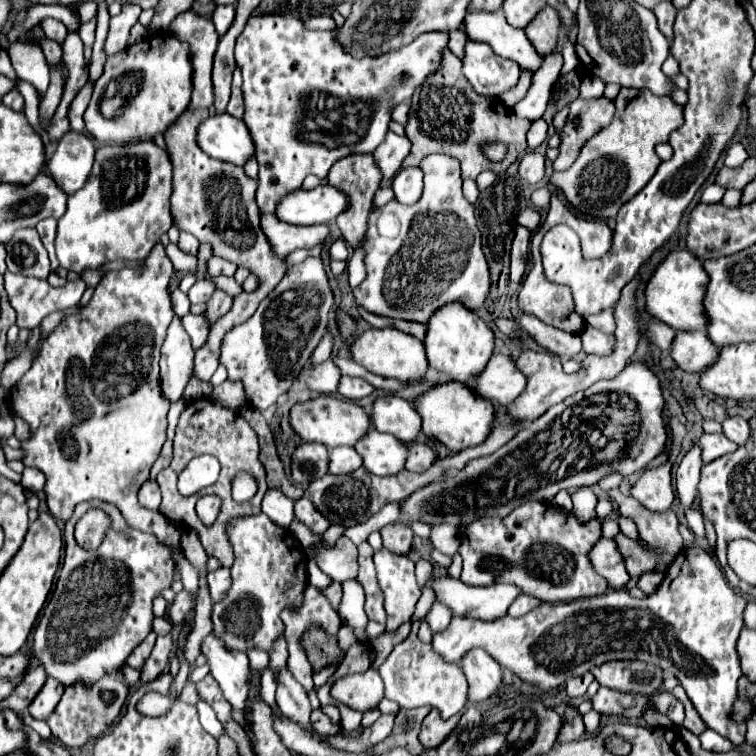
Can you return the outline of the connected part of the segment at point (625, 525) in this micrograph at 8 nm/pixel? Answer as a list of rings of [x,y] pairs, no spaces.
[[[621,516],[619,518],[619,526],[621,526],[621,532],[625,534],[625,536],[629,536],[629,538],[635,538],[635,540],[639,540],[645,548],[649,548],[641,538],[639,538],[639,532],[637,532],[637,526],[633,526],[633,520],[629,520],[629,518],[625,518],[625,516]]]

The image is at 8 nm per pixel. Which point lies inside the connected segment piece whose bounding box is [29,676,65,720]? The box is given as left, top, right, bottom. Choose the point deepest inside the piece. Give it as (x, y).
(46, 700)

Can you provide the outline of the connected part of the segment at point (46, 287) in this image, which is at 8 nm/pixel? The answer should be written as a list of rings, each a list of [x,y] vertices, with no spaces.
[[[5,274],[5,288],[9,292],[9,300],[11,306],[17,312],[17,326],[19,328],[35,328],[37,324],[41,324],[41,320],[51,314],[53,310],[65,310],[65,308],[73,308],[79,304],[83,292],[85,292],[85,282],[77,280],[77,282],[67,282],[61,288],[53,288],[47,280],[37,280],[31,276],[21,276],[21,274]]]

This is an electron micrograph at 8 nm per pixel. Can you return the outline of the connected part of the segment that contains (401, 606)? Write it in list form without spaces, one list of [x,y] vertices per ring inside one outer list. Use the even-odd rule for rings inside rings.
[[[385,548],[375,552],[373,560],[381,592],[387,600],[387,630],[391,632],[413,618],[415,604],[421,596],[421,588],[415,582],[415,562],[409,556],[397,556]]]

